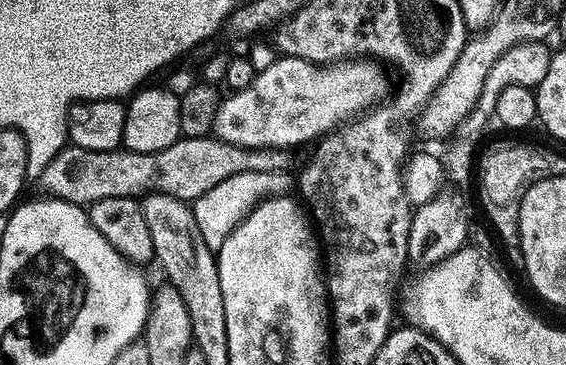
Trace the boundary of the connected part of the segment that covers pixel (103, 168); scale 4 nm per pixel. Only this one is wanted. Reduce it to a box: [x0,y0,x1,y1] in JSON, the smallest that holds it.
[43,136,286,208]

